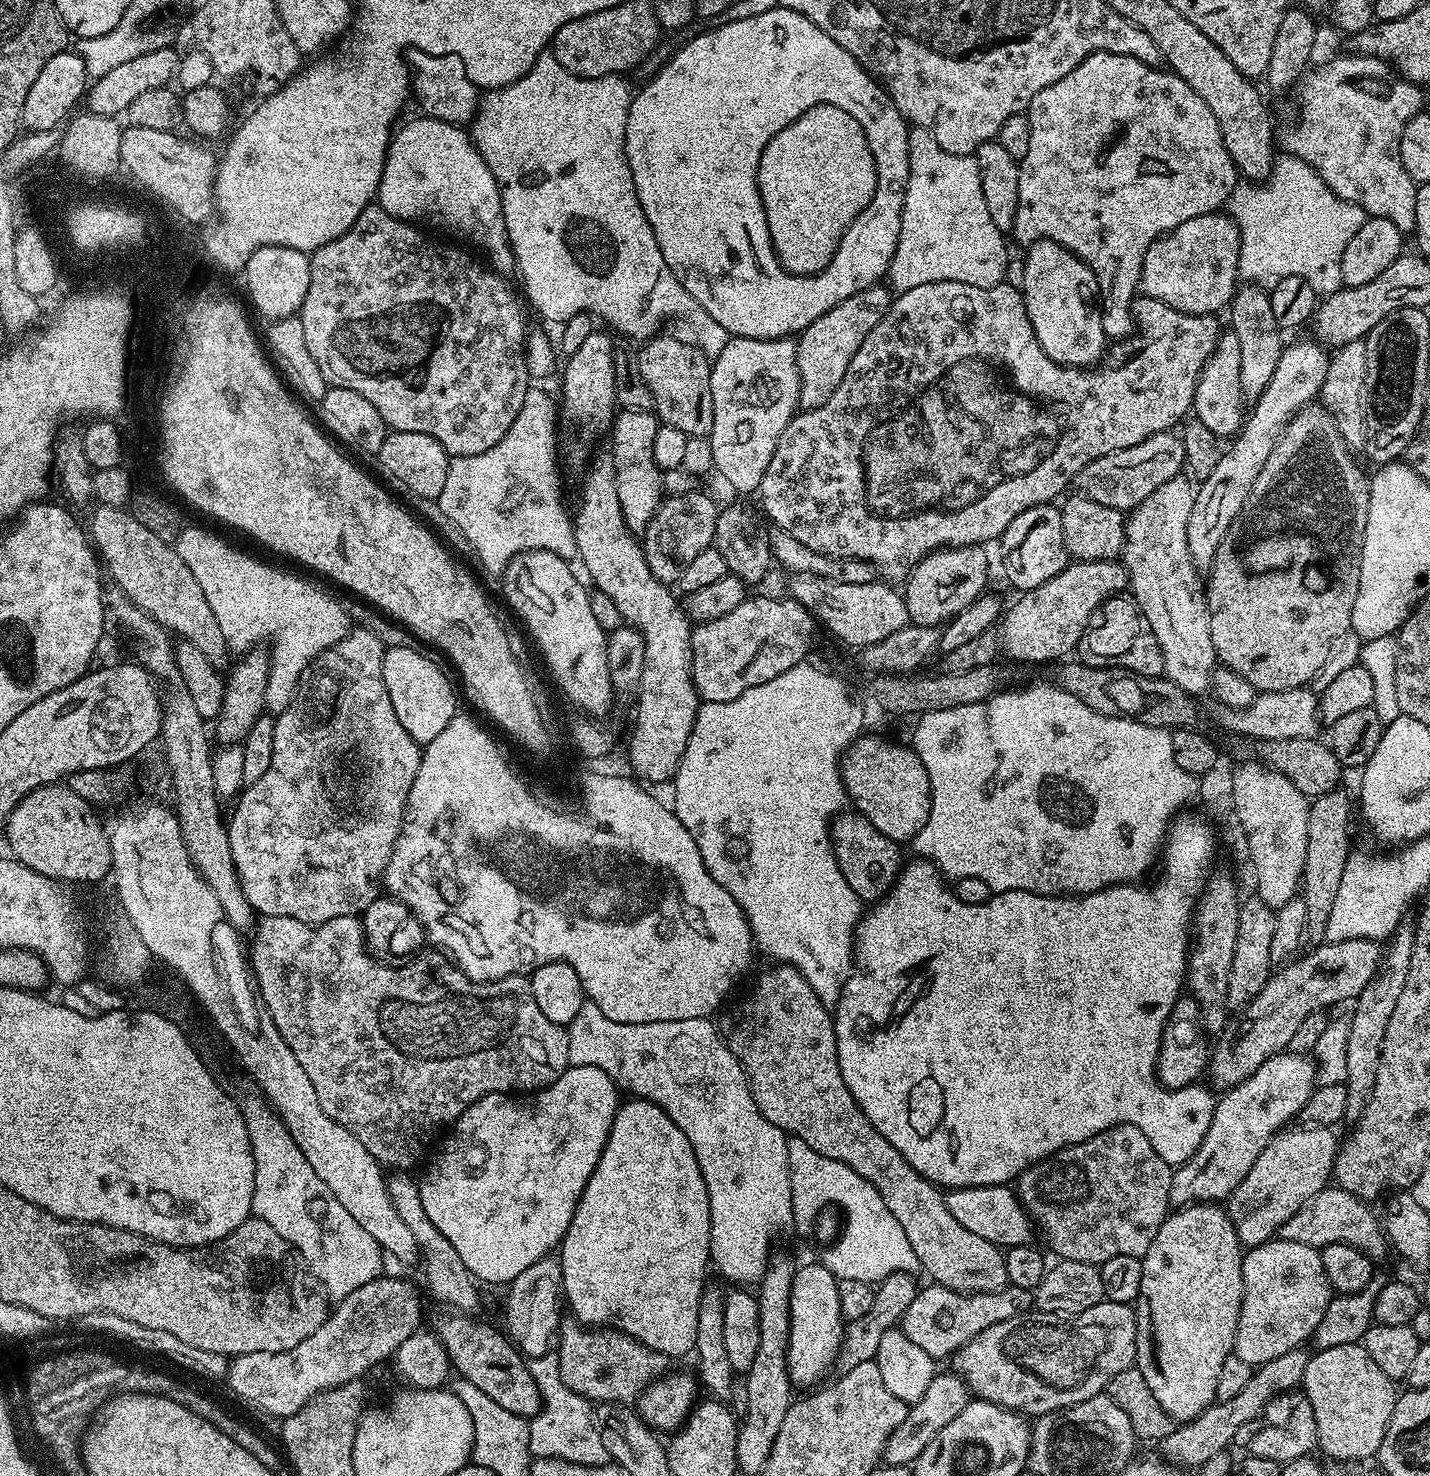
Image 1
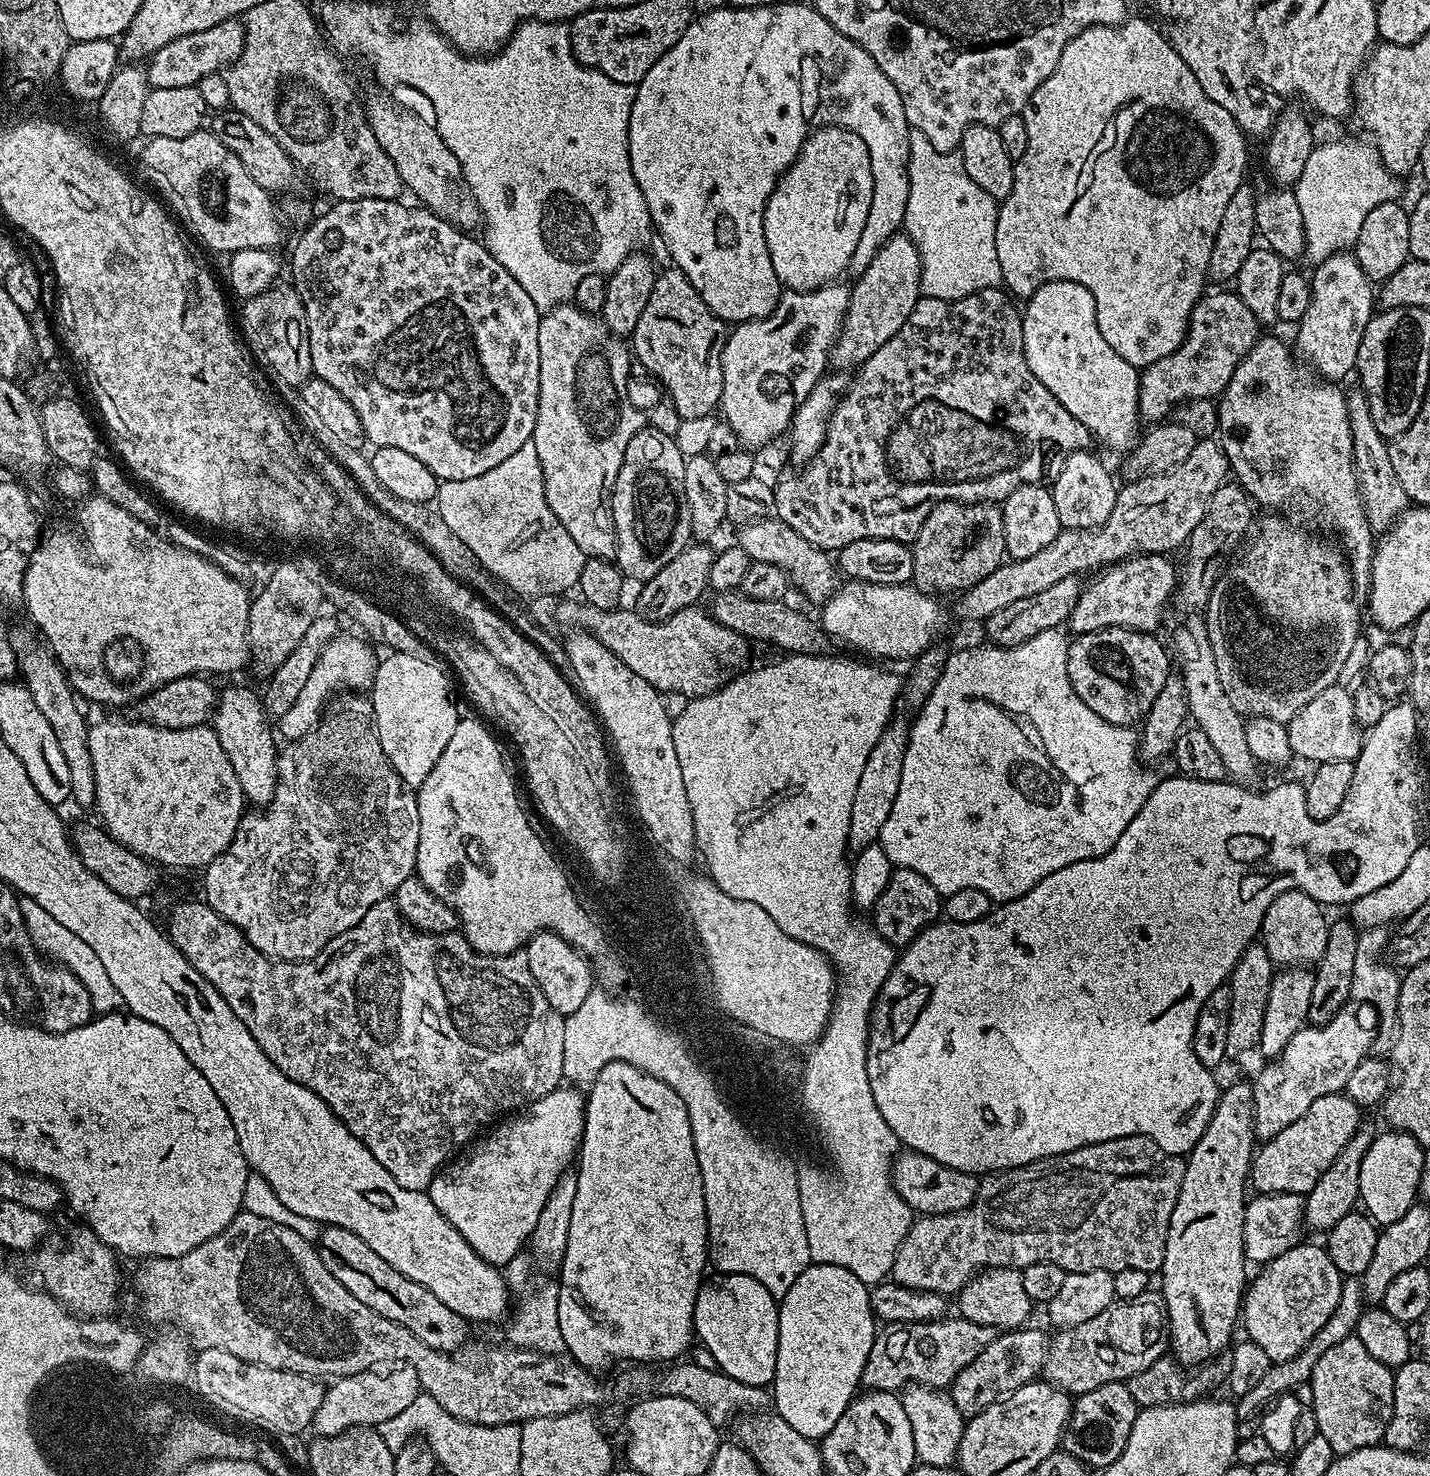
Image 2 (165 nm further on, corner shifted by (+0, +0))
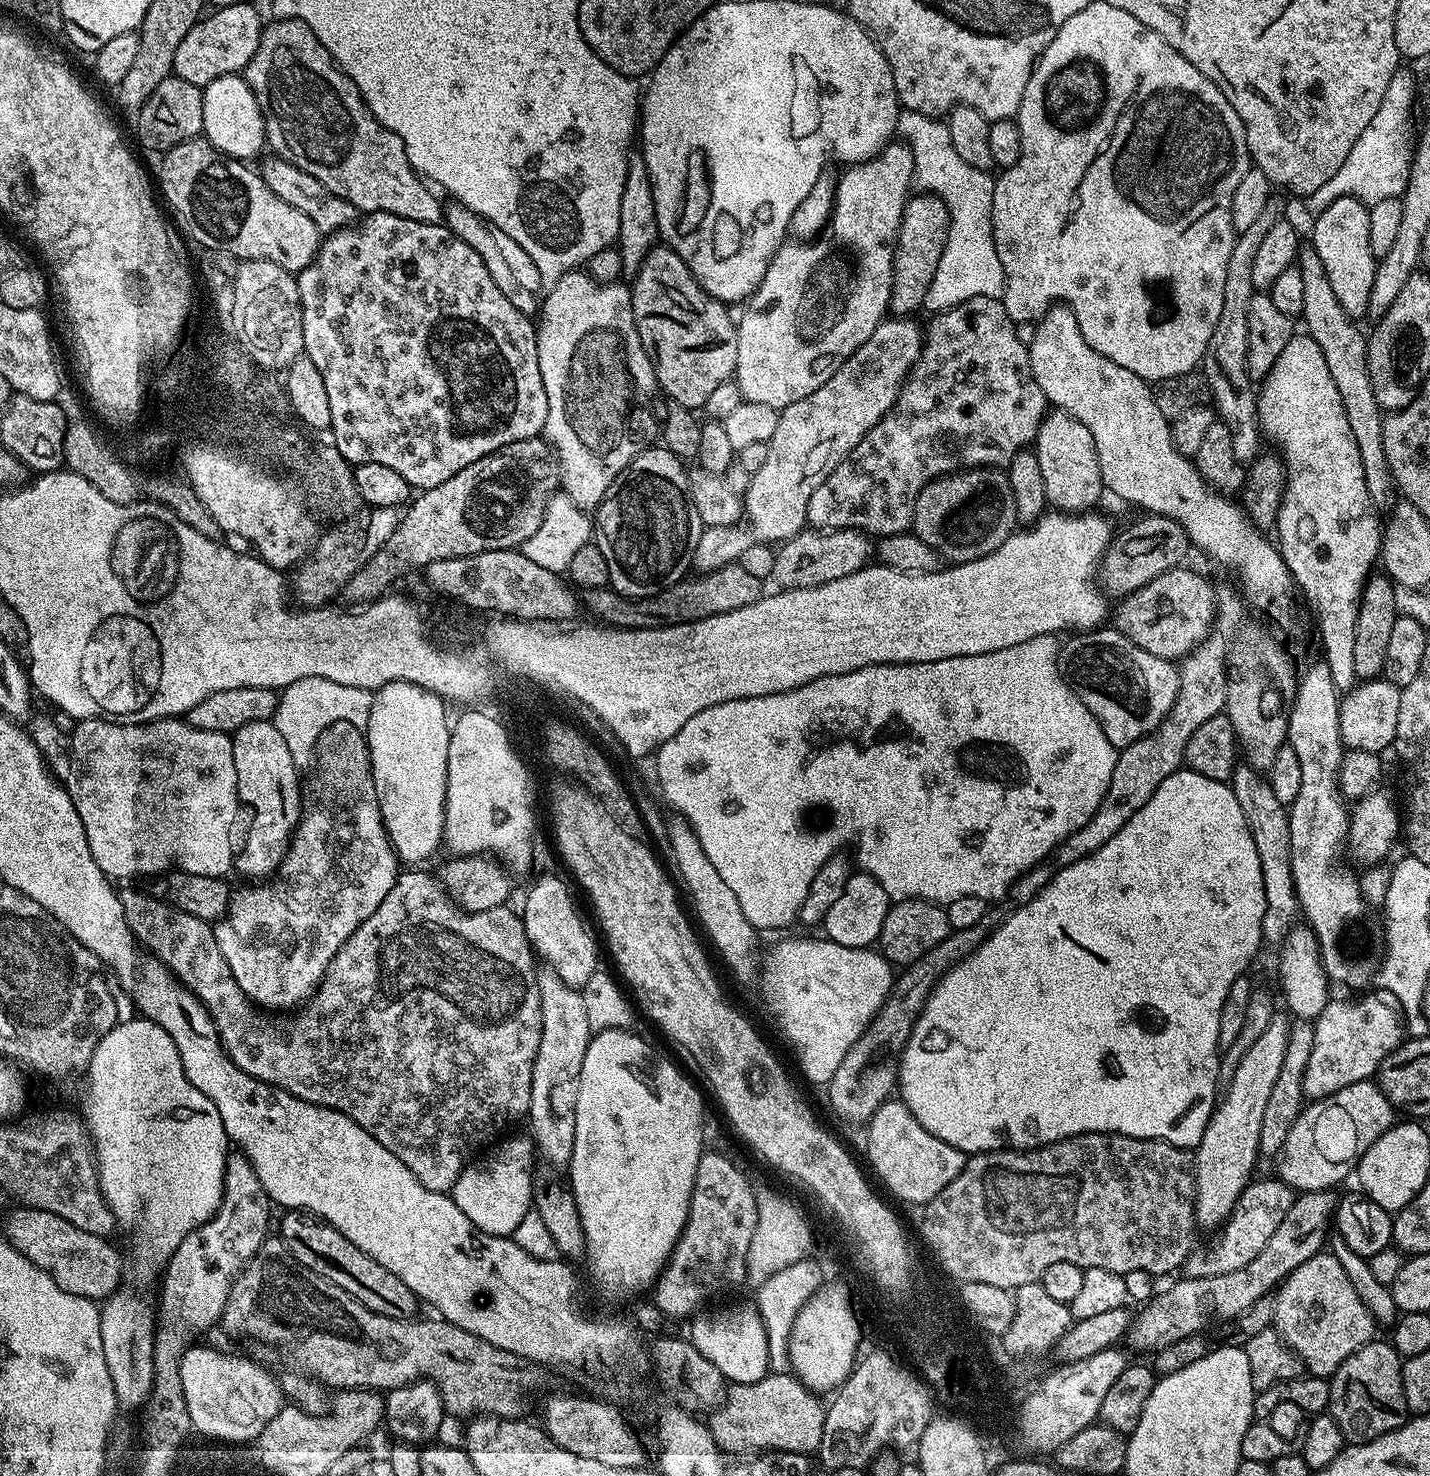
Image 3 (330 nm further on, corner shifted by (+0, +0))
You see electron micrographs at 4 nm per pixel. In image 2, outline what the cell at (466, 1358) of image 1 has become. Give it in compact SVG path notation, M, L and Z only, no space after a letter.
M335 1226L321 1227L318 1232L318 1251L326 1270L330 1270L330 1274L334 1274L334 1278L338 1278L338 1282L342 1282L342 1286L346 1286L346 1290L358 1298L358 1302L370 1306L370 1310L382 1314L382 1318L390 1318L390 1322L406 1326L406 1330L410 1330L418 1342L426 1342L426 1346L439 1352L454 1352L469 1343L469 1321L454 1314L446 1302L434 1298L426 1286L394 1270L394 1266L390 1266L386 1258L374 1254L374 1250L370 1250L370 1246L366 1246L358 1234Z

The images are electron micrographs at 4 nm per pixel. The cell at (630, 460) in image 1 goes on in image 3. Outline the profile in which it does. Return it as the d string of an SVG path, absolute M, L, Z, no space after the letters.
M653 446L645 448L627 464L622 470L622 474L618 474L618 478L614 478L614 482L606 490L604 499L600 501L594 512L594 542L598 546L598 550L602 550L602 554L606 557L606 567L610 569L608 575L608 584L616 592L621 592L629 598L643 598L645 596L655 596L664 588L669 588L672 584L685 579L686 573L693 567L692 555L698 546L698 538L702 531L702 525L698 518L698 510L694 510L692 501L688 494L688 472L686 468L680 465L681 457L677 453L671 452L669 448L663 446Z

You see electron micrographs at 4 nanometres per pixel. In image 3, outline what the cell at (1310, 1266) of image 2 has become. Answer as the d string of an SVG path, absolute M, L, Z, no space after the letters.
M1321 1254L1302 1262L1284 1279L1274 1296L1274 1327L1280 1337L1304 1364L1313 1376L1331 1378L1362 1346L1366 1346L1377 1335L1375 1317L1358 1298L1358 1290L1350 1286L1342 1262L1331 1254Z

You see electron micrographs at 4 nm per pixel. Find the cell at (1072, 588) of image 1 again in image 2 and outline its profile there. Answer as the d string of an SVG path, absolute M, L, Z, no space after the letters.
M1137 554L1126 560L1119 560L1116 564L1110 564L1099 574L1093 575L1092 581L1085 583L1080 589L1080 597L1072 611L1070 627L1073 633L1097 632L1103 628L1134 628L1137 632L1155 633L1160 619L1164 616L1164 607L1172 596L1172 590L1178 584L1178 568L1168 561L1164 554Z

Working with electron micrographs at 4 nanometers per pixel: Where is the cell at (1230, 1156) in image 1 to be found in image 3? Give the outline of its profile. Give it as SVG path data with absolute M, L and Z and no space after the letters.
M1329 999L1322 1014L1314 1022L1314 1050L1310 1050L1310 1062L1306 1062L1304 1095L1309 1101L1326 1098L1346 1086L1354 1086L1354 1082L1372 1080L1379 1073L1380 1063L1398 1045L1404 1043L1406 1028L1402 1023L1401 1013L1387 999L1384 1000Z

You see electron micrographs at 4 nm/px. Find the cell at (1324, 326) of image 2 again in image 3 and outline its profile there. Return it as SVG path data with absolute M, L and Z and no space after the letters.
M1340 196L1329 204L1323 205L1320 217L1312 224L1312 240L1310 246L1322 258L1322 266L1326 266L1326 278L1330 278L1330 286L1334 289L1334 295L1338 302L1347 310L1349 316L1360 318L1368 311L1368 299L1370 298L1370 286L1374 286L1374 274L1378 258L1370 250L1370 214L1369 205L1363 200L1357 200L1354 196Z

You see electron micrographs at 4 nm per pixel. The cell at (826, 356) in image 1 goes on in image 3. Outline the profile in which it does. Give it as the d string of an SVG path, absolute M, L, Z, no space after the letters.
M912 194L908 197L908 204L904 208L904 217L900 223L898 247L894 252L894 279L890 308L896 316L911 317L916 314L912 312L924 308L926 290L930 290L930 282L934 282L934 274L938 274L938 262L942 262L942 254L950 230L950 210L944 199L933 194L916 195Z

